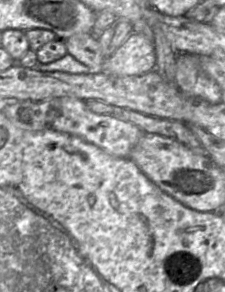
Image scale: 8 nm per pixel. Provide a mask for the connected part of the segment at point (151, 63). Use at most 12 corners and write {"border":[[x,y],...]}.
{"border":[[139,33],[101,71],[140,76],[156,71],[154,44]]}

